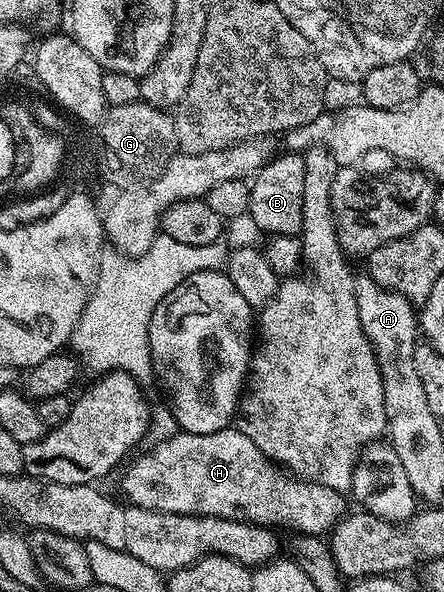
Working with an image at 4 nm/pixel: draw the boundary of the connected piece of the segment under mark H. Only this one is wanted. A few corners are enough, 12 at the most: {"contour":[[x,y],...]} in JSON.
{"contour":[[243,431],[178,432],[121,478],[128,505],[325,536],[346,495]]}

